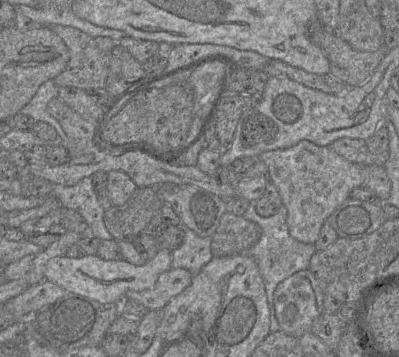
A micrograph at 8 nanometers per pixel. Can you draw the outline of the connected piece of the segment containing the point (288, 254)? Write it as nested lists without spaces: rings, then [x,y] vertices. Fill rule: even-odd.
[[[250,203],[247,211],[243,214],[243,218],[258,224],[262,231],[259,241],[246,253],[256,261],[264,283],[270,311],[270,333],[280,330],[274,309],[274,292],[277,285],[294,273],[309,269],[310,259],[316,252],[314,244],[299,242],[290,235],[287,226],[287,215],[288,212],[286,207],[281,205],[277,208],[274,215],[270,217],[262,217],[256,212],[255,203]]]

